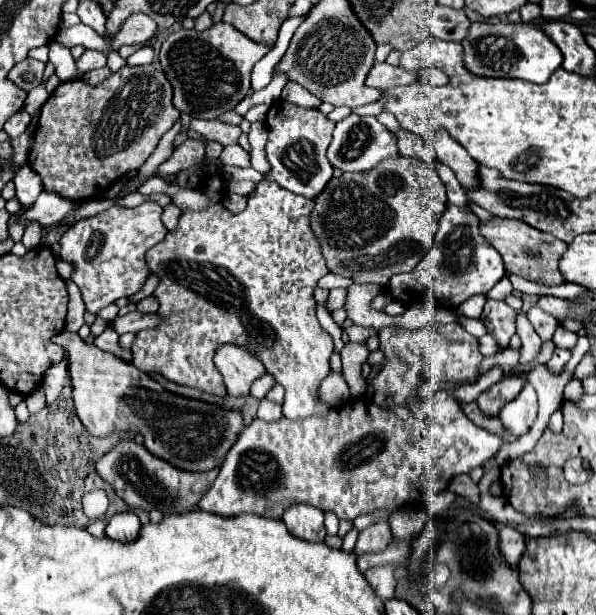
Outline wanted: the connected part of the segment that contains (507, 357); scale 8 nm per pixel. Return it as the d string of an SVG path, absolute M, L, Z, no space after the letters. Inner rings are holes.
M505 348L501 352L497 352L495 356L485 357L481 366L479 366L479 374L485 374L492 367L499 365L502 369L509 369L519 364L519 350Z

